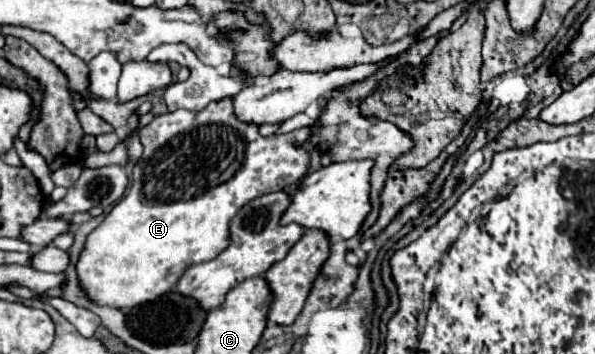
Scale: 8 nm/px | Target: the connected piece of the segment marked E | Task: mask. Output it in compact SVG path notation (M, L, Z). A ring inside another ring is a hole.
M233 98L211 102L211 106L199 114L191 114L189 110L167 112L155 116L149 126L141 128L139 136L145 152L135 164L133 184L105 220L87 236L75 266L77 280L91 302L125 310L153 302L165 292L175 290L175 282L187 266L213 260L227 248L227 226L247 202L267 192L279 192L307 174L309 148L303 142L313 132L311 128L265 138L257 126L243 126L243 122L235 118L231 102Z

